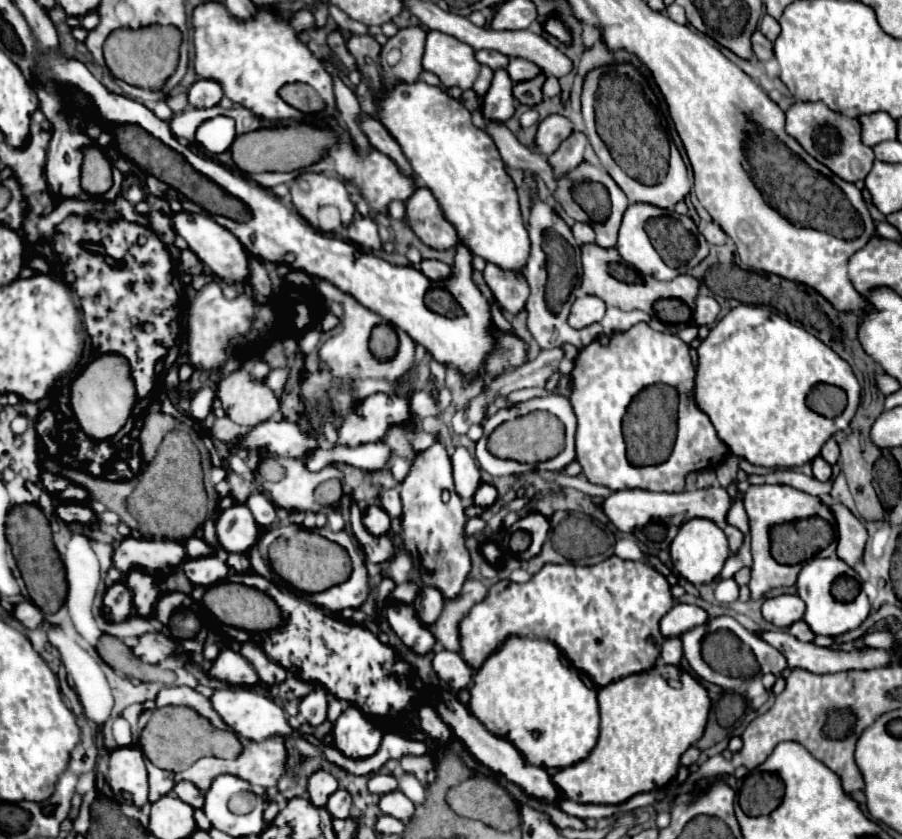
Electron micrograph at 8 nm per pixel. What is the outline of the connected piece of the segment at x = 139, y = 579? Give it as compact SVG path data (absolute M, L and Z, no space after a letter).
M131 571L125 577L125 585L133 593L133 605L135 605L137 613L147 619L153 617L153 607L155 607L155 601L159 599L159 593L161 593L157 581L147 573Z

